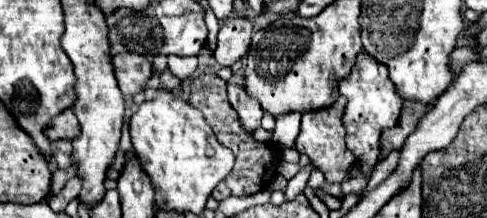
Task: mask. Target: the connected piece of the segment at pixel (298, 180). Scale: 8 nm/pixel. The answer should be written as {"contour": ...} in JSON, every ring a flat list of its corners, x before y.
{"contour":[[312,164,310,166,306,166,306,168,300,168,300,172,288,182,288,188,286,188,286,192,284,192,284,196,286,196,286,200,294,200,298,194,302,194,302,190,304,190,304,186,306,186,306,182,308,182,308,176,310,176,310,172,312,172]]}

